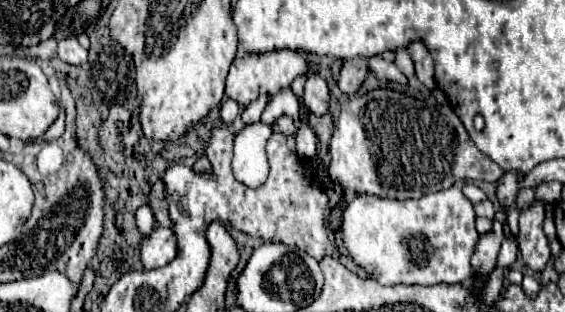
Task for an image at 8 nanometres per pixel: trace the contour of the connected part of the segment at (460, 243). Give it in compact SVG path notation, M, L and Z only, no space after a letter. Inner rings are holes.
M460 182L448 190L426 194L418 200L384 200L360 194L352 200L342 218L342 238L350 256L380 284L460 284L472 278L472 250L476 250L476 214L472 202L460 192Z

